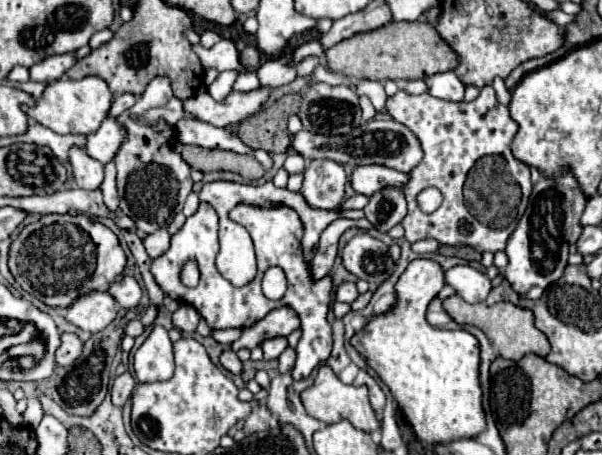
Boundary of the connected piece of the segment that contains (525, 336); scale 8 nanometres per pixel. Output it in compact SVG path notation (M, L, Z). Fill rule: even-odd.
M458 294L450 296L444 300L444 310L458 322L458 324L470 324L480 328L488 340L498 348L500 356L506 360L520 360L526 354L538 354L546 356L550 352L550 342L548 338L536 328L534 324L534 314L528 308L520 308L512 302L498 302L494 306L486 306L484 302L470 304L462 300Z

